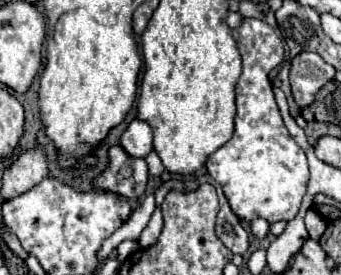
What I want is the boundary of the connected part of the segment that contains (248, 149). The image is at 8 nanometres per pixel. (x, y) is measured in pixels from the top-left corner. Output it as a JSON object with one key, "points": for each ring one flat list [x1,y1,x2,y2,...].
{"points":[[245,18,239,28,233,30,233,38,237,40,241,58,243,58,243,72,237,82,237,116,235,116,235,132,233,138,221,146,217,152,213,152,205,168,209,176,221,184,229,206,233,214,239,220,255,220,255,218,265,218,267,222,277,222,277,220,291,220,299,212,301,198,307,190,307,180,309,180,309,168,307,168,307,158,305,152,293,142,289,132,285,130,285,124,281,122,281,114,271,90,269,82,269,72,283,60,283,42,275,34,275,30,257,18]]}

